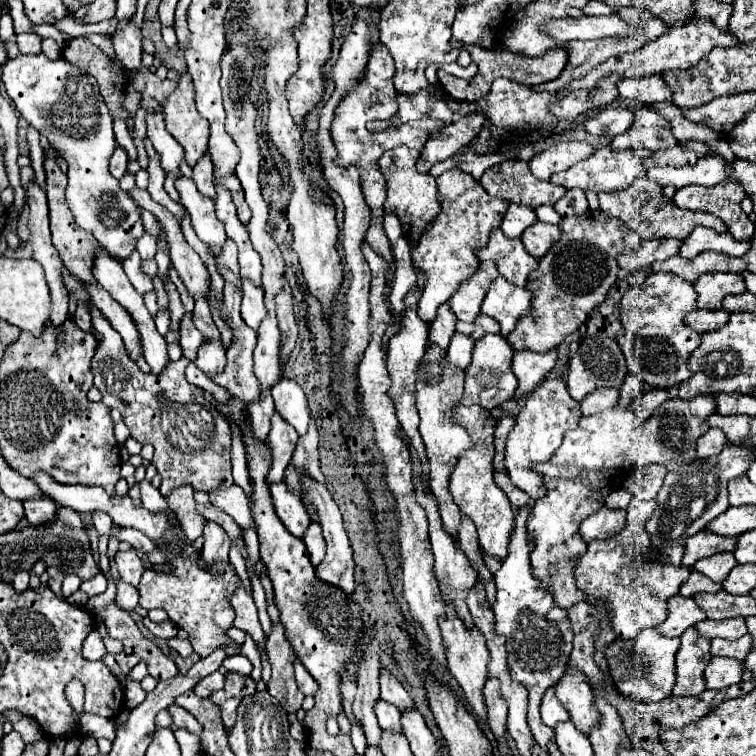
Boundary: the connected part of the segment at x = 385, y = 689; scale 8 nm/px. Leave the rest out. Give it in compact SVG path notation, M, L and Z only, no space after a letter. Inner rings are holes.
M381 670L381 698L393 706L397 706L401 712L415 708L411 696L407 694L407 690L399 684L399 680L395 676L391 676L387 670Z

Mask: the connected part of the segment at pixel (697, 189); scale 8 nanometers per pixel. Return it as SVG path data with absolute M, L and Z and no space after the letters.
M723 180L717 186L687 186L679 188L673 196L673 202L679 208L687 210L703 210L719 216L725 224L729 234L735 238L751 238L755 224L749 220L749 216L741 210L741 200L745 198L745 190L739 182Z

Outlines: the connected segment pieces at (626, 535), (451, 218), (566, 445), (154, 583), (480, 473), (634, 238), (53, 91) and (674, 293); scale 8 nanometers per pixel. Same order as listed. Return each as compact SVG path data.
M655 500L633 502L627 512L627 526L623 528L623 532L609 540L593 540L591 544L587 544L587 552L579 556L579 564L575 568L577 586L591 600L595 600L595 596L607 596L607 600L611 600L613 632L623 640L635 640L641 630L663 624L667 618L667 600L679 592L679 586L691 572L691 568L687 566L667 568L667 564L655 564L647 560L655 560L655 556L651 556L645 530L645 522L649 520L653 510Z
M447 170L437 178L441 214L427 228L417 248L413 248L413 264L417 270L425 274L425 284L419 298L417 314L423 322L431 324L435 320L437 308L449 300L449 296L459 288L463 280L471 276L471 272L479 266L475 258L475 248L483 248L489 240L489 232L497 228L507 212L509 202L489 196L483 186L463 170Z
M695 396L691 400L675 398L675 414L651 416L645 422L639 422L633 410L611 406L589 418L581 418L575 430L567 430L563 436L561 448L547 462L533 464L533 470L543 476L563 476L575 478L581 474L581 468L601 472L611 468L639 468L661 464L667 470L679 470L685 464L695 460L697 438L709 430L707 416L715 412L713 396Z
M175 556L169 560L175 570L171 574L155 572L147 568L141 576L139 584L139 606L145 610L153 608L164 609L169 618L183 630L191 634L191 644L193 650L205 658L209 656L215 648L225 646L229 640L225 636L225 630L233 626L233 608L229 604L231 600L231 588L235 588L235 570L229 562L219 562L215 566L205 566L201 558L185 558L185 556Z
M461 402L455 404L451 418L455 424L463 424L463 428L467 428L469 436L473 438L473 448L465 450L457 464L455 470L451 474L451 496L455 500L455 504L461 508L463 514L467 514L479 532L479 542L481 548L491 554L497 560L503 560L507 556L507 544L509 544L509 536L513 532L515 520L513 520L513 510L511 504L505 496L505 492L495 484L493 480L493 432L497 426L497 420L493 418L493 414L487 408L479 408L479 406L463 406Z
M589 210L583 216L569 216L559 222L561 238L539 260L539 268L531 272L527 288L533 292L531 314L525 316L507 342L513 352L549 352L567 336L577 332L587 320L595 304L603 302L607 288L617 280L617 256L639 246L639 236L619 218L607 216L601 210Z
M45 54L19 56L15 60L9 60L3 66L1 80L3 80L5 90L7 90L9 98L13 100L15 108L21 112L21 116L33 128L37 128L41 132L41 136L49 140L51 148L67 162L67 166L69 166L69 170L67 170L67 176L69 176L67 204L69 204L77 224L83 230L91 232L99 240L99 244L103 244L103 248L109 250L109 254L113 258L123 262L133 252L135 242L143 234L145 228L141 224L141 216L137 212L133 198L121 190L119 182L109 172L109 156L117 148L117 140L113 134L113 118L111 118L107 106L103 104L97 80L91 74L75 68L67 60L49 60Z
M663 272L649 274L641 286L633 286L623 294L621 324L625 334L619 338L619 344L629 372L643 380L645 390L671 388L691 376L687 360L699 346L699 334L683 324L683 316L691 310L695 310L695 290L691 282Z

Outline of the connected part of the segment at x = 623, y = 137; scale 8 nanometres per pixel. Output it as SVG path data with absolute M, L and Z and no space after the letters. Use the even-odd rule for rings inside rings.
M651 105L639 106L635 111L635 120L631 128L619 136L613 138L611 148L613 150L625 150L625 148L639 148L639 150L665 150L677 144L677 140L671 134L669 122L655 112Z

